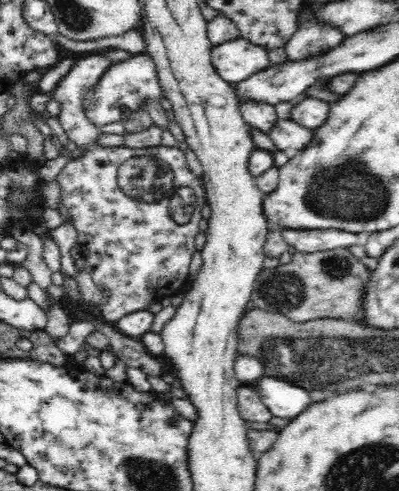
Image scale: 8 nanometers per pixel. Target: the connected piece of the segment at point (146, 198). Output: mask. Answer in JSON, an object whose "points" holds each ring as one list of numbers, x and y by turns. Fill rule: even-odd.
{"points":[[103,52,85,54,48,94,60,104,58,120,64,128,66,140,74,142,76,150,80,150,80,155,73,157,72,154,57,175,61,201,71,215,72,225,78,232,77,243,82,245,84,250,86,257,84,271,92,276,101,289,99,312,107,322,115,323,124,315,146,310,152,301,160,302,164,297,175,297,188,277,190,259,196,251,194,239,199,233,198,223,203,218,201,211,208,203,202,178,192,173,187,157,179,147,132,149,99,144,100,128,87,119,83,103,88,91,99,82,110,65,110,60,103,55],[179,187,191,187,197,199,192,219,185,225,176,224,168,214,169,193]]}

